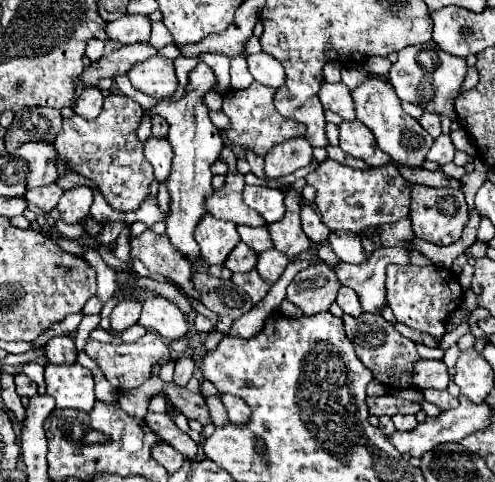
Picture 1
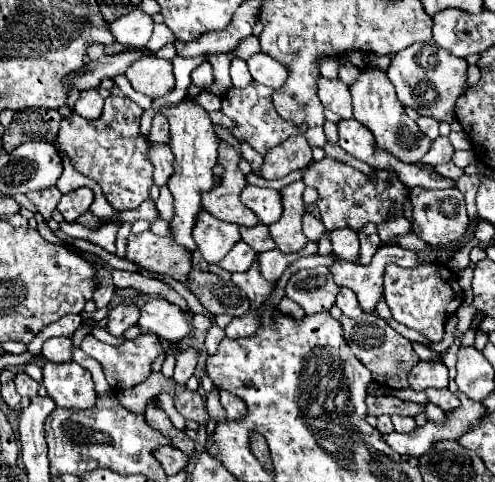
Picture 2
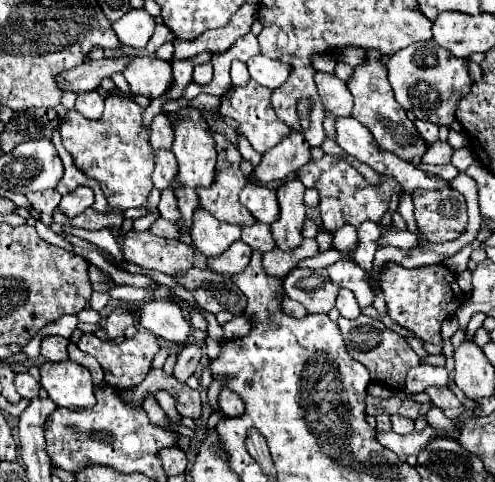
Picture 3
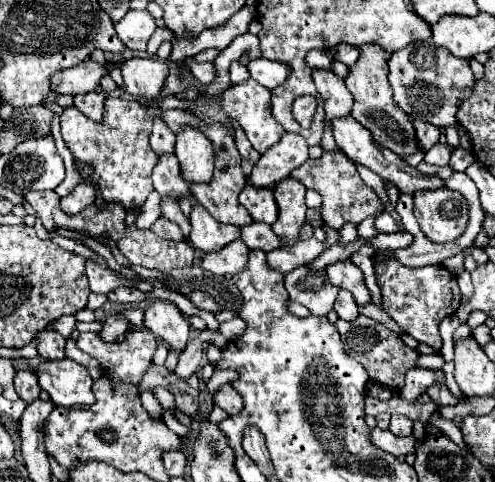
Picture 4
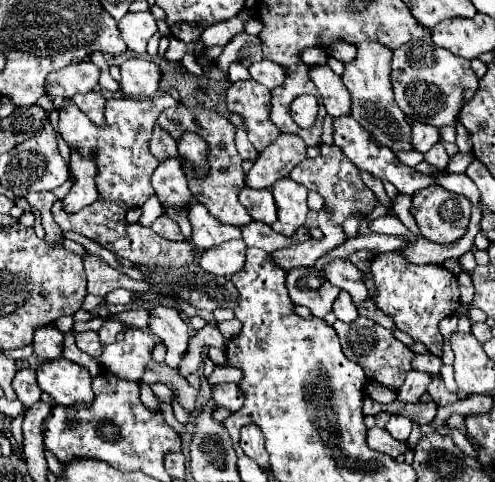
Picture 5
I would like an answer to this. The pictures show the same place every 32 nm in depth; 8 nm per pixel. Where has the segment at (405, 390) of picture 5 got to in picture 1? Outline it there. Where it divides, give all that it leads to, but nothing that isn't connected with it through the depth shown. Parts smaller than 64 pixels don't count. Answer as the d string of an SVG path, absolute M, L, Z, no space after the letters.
M418 360L414 364L414 376L412 376L412 384L420 390L424 388L446 388L450 382L446 364L442 360Z

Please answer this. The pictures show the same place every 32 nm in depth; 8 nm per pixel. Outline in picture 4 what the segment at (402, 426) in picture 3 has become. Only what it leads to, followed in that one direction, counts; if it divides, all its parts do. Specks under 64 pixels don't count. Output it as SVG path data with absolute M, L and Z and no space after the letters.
M392 416L392 420L390 420L390 430L398 436L412 434L412 426L414 426L414 422L410 418L404 418L404 416Z

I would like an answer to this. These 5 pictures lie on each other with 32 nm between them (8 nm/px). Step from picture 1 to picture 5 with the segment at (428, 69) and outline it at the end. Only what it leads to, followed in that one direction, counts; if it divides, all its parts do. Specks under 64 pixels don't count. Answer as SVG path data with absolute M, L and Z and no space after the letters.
M414 40L392 56L392 88L394 100L406 116L412 120L442 128L456 124L456 116L466 100L470 100L478 90L478 78L470 68L470 62L454 56L452 52L434 46L430 40Z

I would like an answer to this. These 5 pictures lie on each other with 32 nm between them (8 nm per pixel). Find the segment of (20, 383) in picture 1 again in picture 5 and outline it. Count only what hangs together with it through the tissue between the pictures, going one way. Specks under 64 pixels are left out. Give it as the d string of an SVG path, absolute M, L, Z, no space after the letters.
M32 368L18 370L16 376L14 376L14 380L12 380L12 386L14 386L14 392L18 394L18 400L20 400L26 408L40 400L42 390L38 390L36 372L34 372Z

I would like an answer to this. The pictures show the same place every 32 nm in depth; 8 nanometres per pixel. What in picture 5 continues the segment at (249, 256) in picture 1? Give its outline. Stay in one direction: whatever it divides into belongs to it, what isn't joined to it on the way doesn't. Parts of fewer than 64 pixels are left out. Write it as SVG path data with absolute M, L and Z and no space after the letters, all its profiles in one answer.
M232 240L220 244L218 248L202 252L200 266L216 276L232 276L240 272L240 268L244 268L244 256L246 256L246 244L242 240Z

